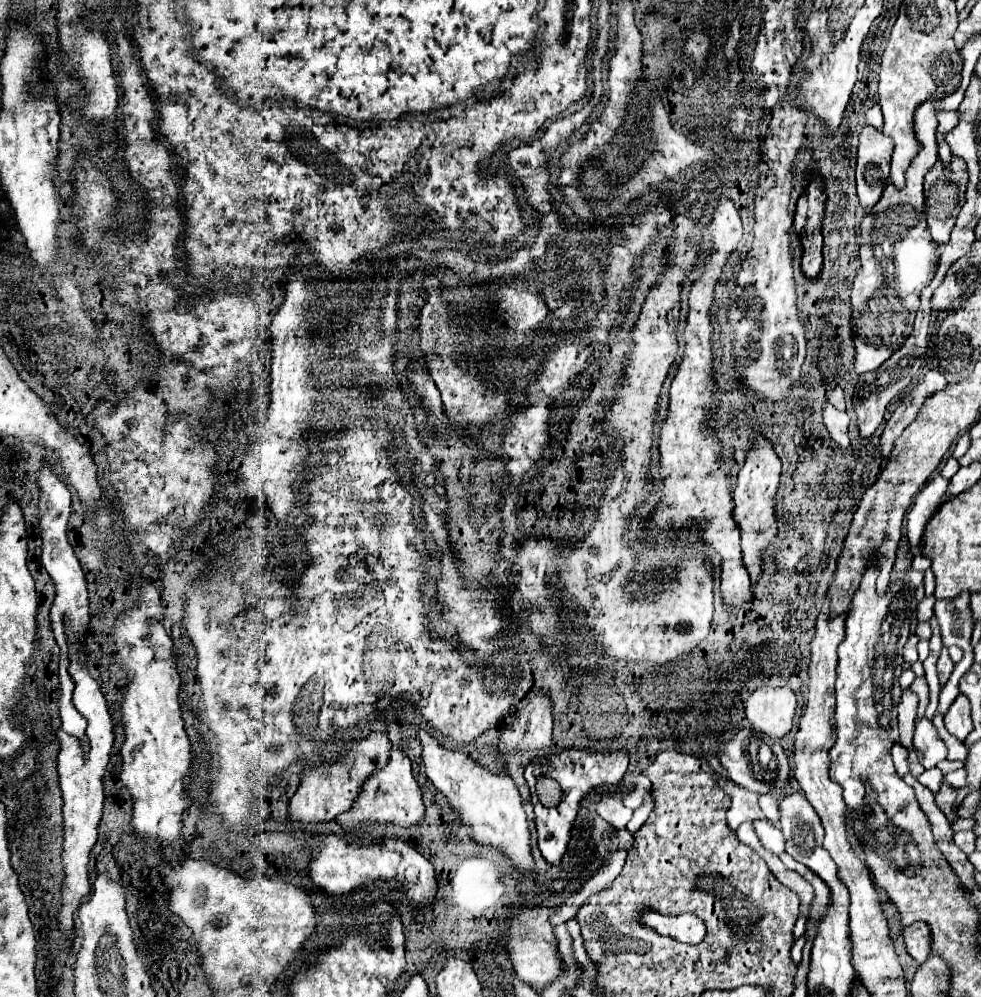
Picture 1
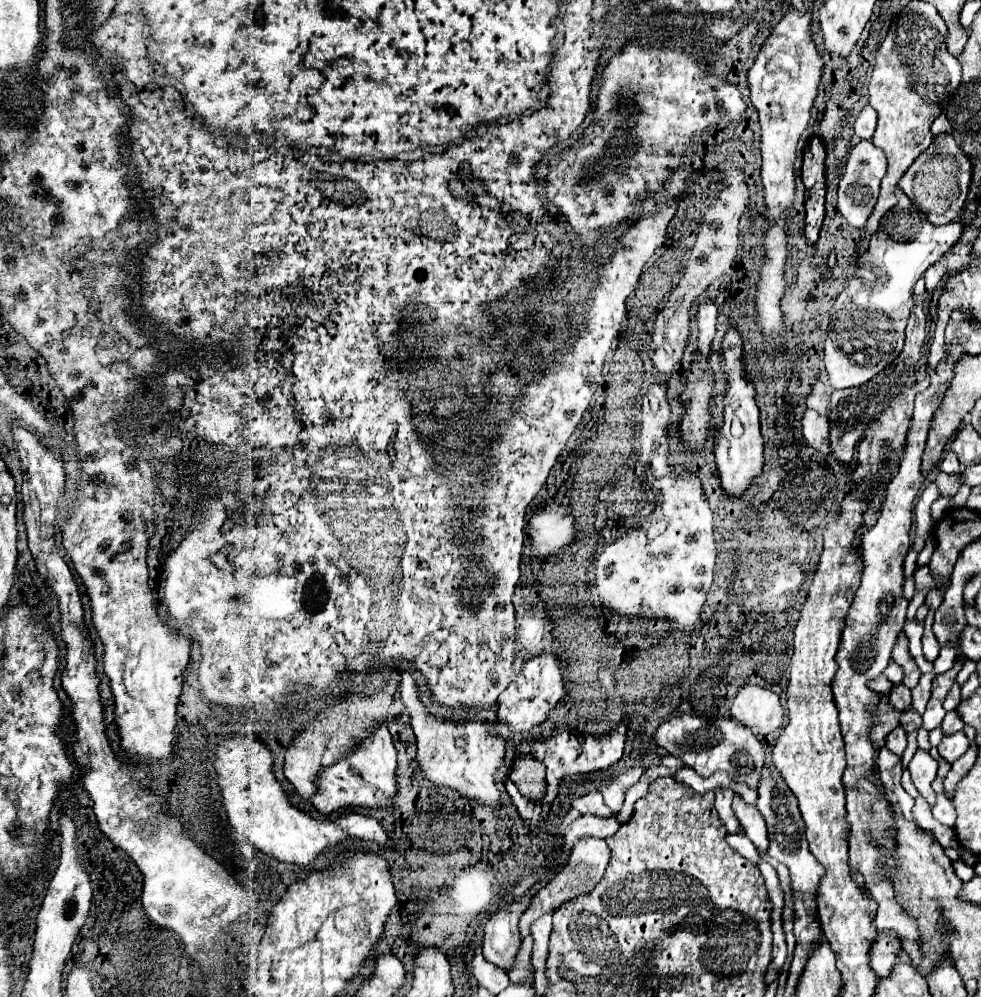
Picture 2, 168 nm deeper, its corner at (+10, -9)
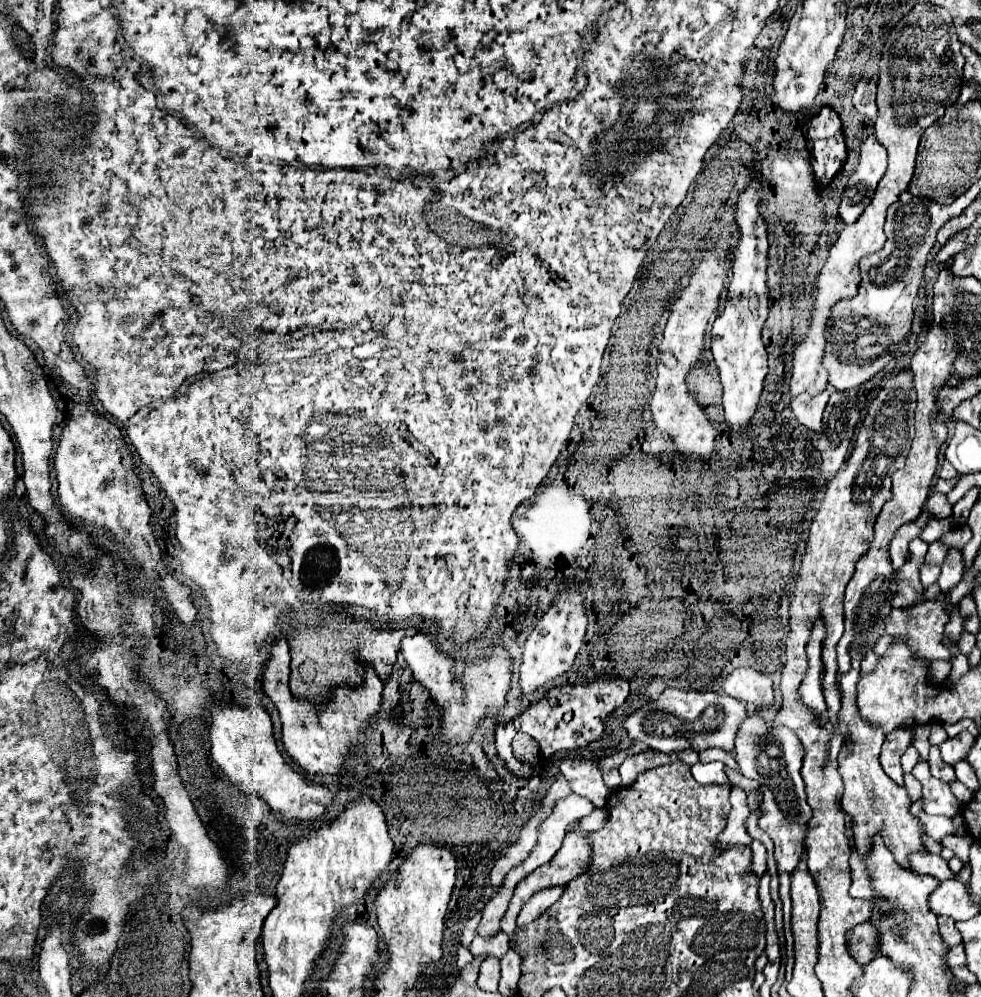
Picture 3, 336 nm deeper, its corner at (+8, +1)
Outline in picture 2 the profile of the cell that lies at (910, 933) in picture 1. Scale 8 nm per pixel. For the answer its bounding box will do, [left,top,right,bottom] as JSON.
[870,932,902,978]

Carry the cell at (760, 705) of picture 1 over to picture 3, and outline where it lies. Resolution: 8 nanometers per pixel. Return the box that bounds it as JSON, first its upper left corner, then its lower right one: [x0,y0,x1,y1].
[722,668,774,708]

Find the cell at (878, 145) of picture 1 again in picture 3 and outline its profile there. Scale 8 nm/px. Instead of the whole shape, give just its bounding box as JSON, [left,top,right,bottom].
[838,136,886,224]

